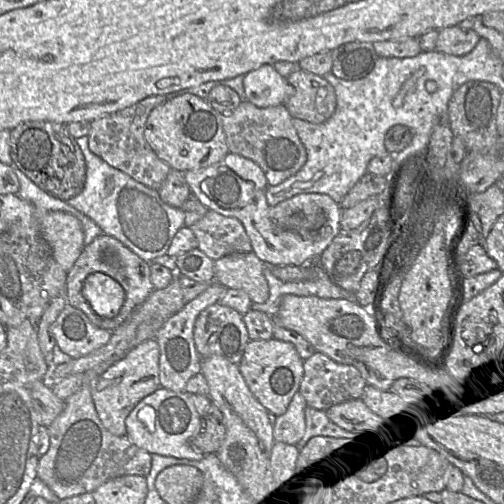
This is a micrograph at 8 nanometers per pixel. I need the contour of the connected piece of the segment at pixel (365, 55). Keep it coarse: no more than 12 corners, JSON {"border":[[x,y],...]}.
{"border":[[353,41],[332,50],[331,72],[358,80],[378,55],[372,42]]}

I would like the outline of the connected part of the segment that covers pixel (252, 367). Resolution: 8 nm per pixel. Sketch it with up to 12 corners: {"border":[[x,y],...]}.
{"border":[[250,340],[238,364],[273,416],[298,391],[303,360],[290,342]]}

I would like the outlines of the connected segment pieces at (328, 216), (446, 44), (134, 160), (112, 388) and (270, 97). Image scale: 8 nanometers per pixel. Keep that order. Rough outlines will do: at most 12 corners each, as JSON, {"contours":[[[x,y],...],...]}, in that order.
{"contours":[[[229,152],[184,175],[207,209],[237,218],[267,266],[320,256],[342,208],[301,193],[275,206],[255,162]],[[458,25],[439,30],[436,51],[462,56],[480,36]],[[149,96],[92,121],[89,150],[158,190],[172,168],[146,142]],[[156,339],[91,382],[103,426],[126,436],[133,408],[160,387]],[[272,64],[248,72],[246,99],[266,108],[285,104],[290,85]]]}

